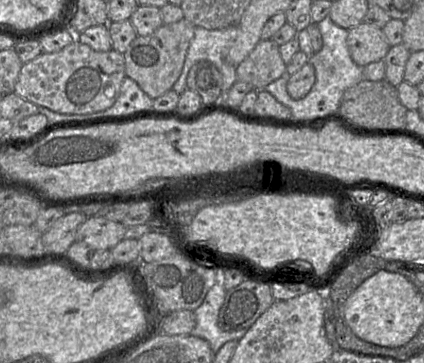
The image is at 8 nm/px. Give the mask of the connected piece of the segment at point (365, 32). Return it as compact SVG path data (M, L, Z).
M364 21L348 30L347 45L353 61L362 68L384 60L391 47L382 29Z

